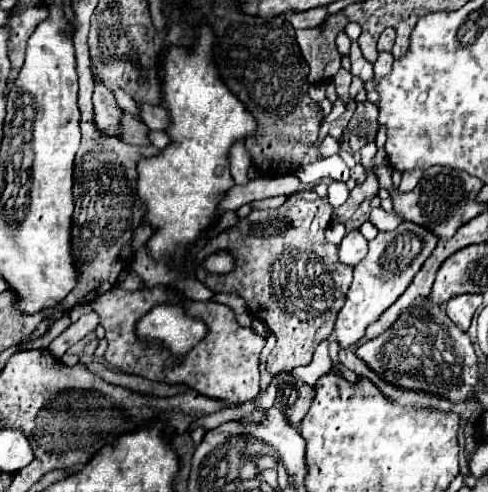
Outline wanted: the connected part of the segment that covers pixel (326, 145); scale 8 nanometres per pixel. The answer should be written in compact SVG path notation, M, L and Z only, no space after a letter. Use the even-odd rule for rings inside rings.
M328 135L328 137L322 141L322 145L320 145L322 157L334 155L334 153L338 153L338 149L340 149L340 141L338 141L336 137L330 137L330 135Z

